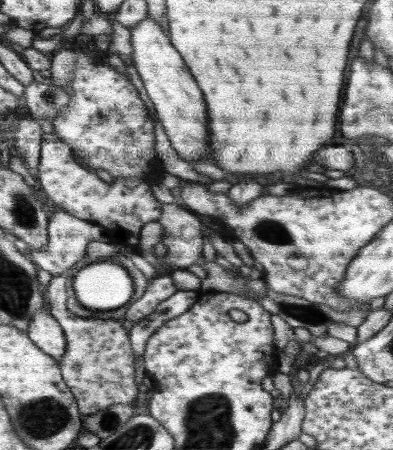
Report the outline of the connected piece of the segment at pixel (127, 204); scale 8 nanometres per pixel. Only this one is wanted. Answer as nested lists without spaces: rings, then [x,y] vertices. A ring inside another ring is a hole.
[[[43,134],[37,173],[43,192],[61,208],[84,221],[101,225],[113,236],[123,238],[123,244],[136,249],[142,226],[161,217],[159,202],[152,194],[150,184],[143,178],[113,178],[109,184],[95,171],[87,170],[73,158],[70,146],[58,140],[55,134]]]

